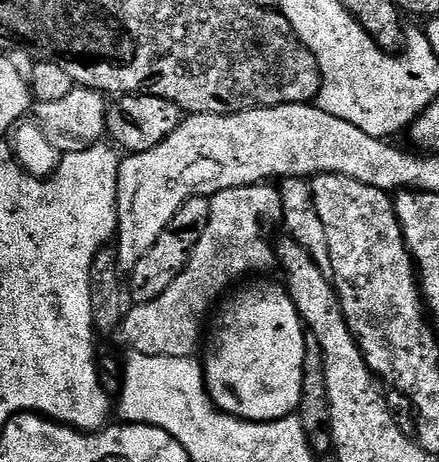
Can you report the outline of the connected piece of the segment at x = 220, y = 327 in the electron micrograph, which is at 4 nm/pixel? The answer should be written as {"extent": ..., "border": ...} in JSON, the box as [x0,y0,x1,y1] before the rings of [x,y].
{"extent":[202,284,306,422],"border":[[[252,284],[241,292],[233,291],[219,305],[215,313],[216,321],[214,316],[206,336],[202,367],[204,382],[208,385],[208,394],[220,411],[236,420],[253,420],[254,422],[281,420],[293,415],[300,407],[306,329],[294,302],[288,296],[287,287],[277,284]]]}

